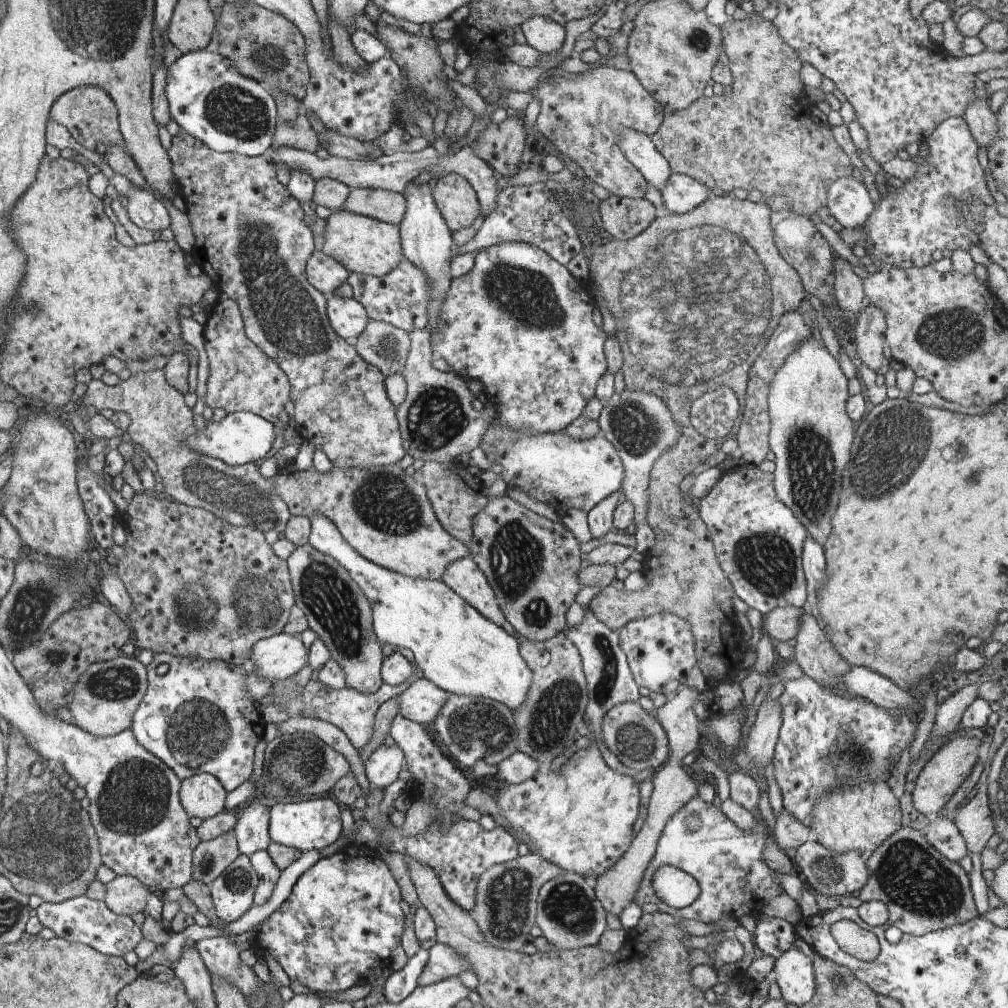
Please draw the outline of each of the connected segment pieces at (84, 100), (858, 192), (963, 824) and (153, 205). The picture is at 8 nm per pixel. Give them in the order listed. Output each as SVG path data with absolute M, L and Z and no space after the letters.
M82 86L62 94L53 106L50 120L66 126L72 138L88 151L95 151L96 146L102 146L102 143L108 148L126 146L126 140L121 134L117 104L109 92L100 86Z
M851 175L830 184L826 208L844 229L858 229L872 214L874 204L866 186Z
M984 784L966 806L958 809L954 822L966 842L967 851L982 854L995 834L989 808L988 784Z
M114 174L108 182L114 191L128 199L128 216L139 228L155 232L170 227L168 210L156 194L136 188L126 176Z

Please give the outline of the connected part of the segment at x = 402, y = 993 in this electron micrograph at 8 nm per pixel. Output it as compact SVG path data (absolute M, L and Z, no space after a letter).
M422 945L420 950L408 960L400 971L389 972L389 978L382 984L386 1000L393 1004L400 1004L417 988L417 979L420 977L426 962L428 962L428 945Z

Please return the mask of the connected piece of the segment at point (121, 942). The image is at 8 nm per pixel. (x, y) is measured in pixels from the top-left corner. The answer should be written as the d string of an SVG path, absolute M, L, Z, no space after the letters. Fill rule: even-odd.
M86 895L60 903L44 901L36 908L34 916L40 920L43 928L53 930L56 936L64 938L67 942L82 943L93 947L101 954L114 958L120 958L132 952L142 940L142 930L136 924L132 924L130 916L115 914L104 901L97 902Z

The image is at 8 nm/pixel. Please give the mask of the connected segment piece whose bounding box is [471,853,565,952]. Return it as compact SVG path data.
M532 853L496 864L486 870L478 882L477 902L471 913L481 930L484 942L488 942L490 947L522 951L523 946L532 939L530 931L536 922L537 896L540 888L560 872L565 871L556 864L550 864L542 856Z

